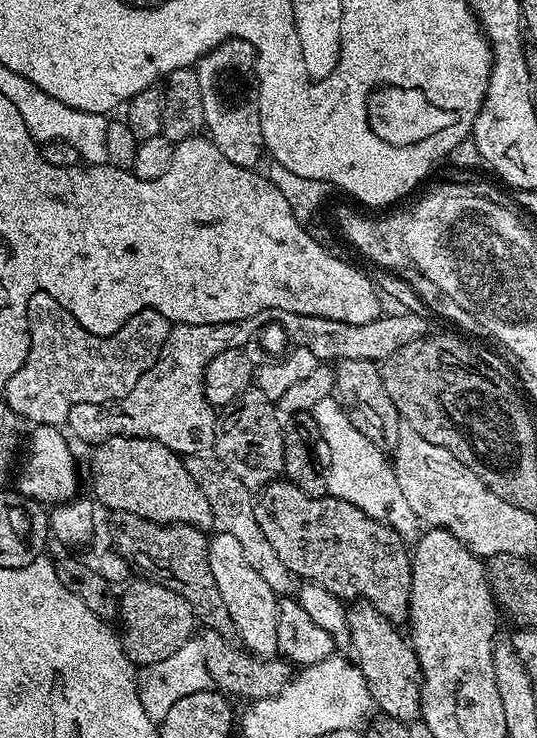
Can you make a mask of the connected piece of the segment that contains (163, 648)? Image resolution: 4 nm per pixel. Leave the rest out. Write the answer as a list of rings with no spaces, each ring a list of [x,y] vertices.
[[[147,578],[133,579],[123,592],[118,600],[118,621],[124,627],[124,653],[132,659],[133,664],[143,666],[162,662],[162,658],[174,654],[174,650],[178,650],[182,642],[193,639],[198,621],[190,602],[186,602],[182,594],[174,594],[174,590]]]

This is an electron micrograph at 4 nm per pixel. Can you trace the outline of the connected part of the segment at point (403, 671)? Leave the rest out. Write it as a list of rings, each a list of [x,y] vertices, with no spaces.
[[[363,602],[353,603],[348,608],[348,629],[350,630],[348,639],[350,652],[354,657],[356,667],[362,670],[362,674],[366,678],[366,686],[372,695],[373,705],[383,715],[395,720],[412,722],[413,719],[415,721],[420,715],[420,663],[414,654],[411,643],[405,637],[404,640],[400,637],[401,629],[391,620],[387,620],[373,604]]]

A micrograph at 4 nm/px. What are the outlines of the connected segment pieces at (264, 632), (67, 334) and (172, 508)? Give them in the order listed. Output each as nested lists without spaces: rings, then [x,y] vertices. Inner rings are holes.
[[[217,531],[215,535],[208,542],[210,571],[214,573],[214,582],[222,593],[222,602],[226,602],[226,610],[230,610],[230,618],[234,618],[239,643],[256,656],[275,657],[278,646],[278,593],[270,590],[270,586],[266,586],[262,577],[250,567],[250,562],[246,562],[242,542],[238,542],[234,534]]]
[[[35,292],[28,299],[28,353],[26,362],[6,382],[2,389],[2,399],[10,410],[16,412],[21,421],[29,420],[32,426],[37,425],[67,425],[70,406],[78,406],[78,402],[94,402],[108,404],[111,400],[121,400],[128,396],[138,386],[138,378],[146,374],[160,360],[160,351],[168,337],[170,321],[152,308],[134,314],[109,336],[95,336],[86,331],[76,321],[67,308],[64,308],[53,296],[45,292]]]
[[[115,436],[95,445],[91,452],[93,492],[91,495],[97,501],[100,499],[108,510],[138,514],[138,518],[153,520],[159,524],[189,524],[201,530],[213,527],[210,502],[206,502],[206,494],[202,494],[202,486],[198,486],[190,470],[186,470],[179,452],[172,452],[166,446],[162,446],[162,442],[147,440],[141,436]]]

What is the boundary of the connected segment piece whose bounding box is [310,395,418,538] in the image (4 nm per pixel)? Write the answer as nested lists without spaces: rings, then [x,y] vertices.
[[[331,395],[312,408],[310,417],[320,431],[321,442],[328,447],[328,495],[337,496],[358,506],[358,510],[390,526],[400,536],[415,537],[418,527],[416,515],[414,510],[410,510],[410,505],[406,503],[406,498],[398,487],[398,478],[386,452],[366,438],[365,434],[350,422],[350,418],[346,418],[346,410],[342,410],[342,406],[338,406],[338,402]]]

